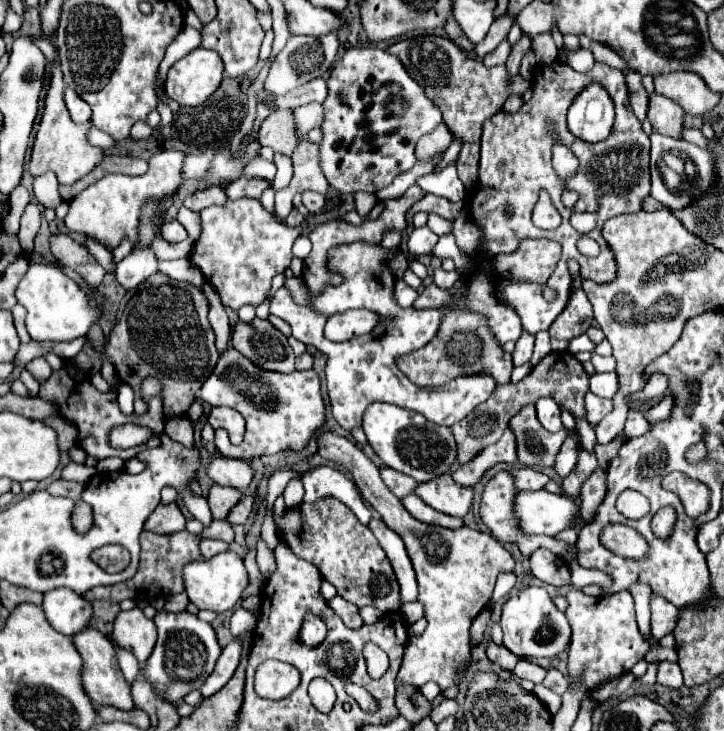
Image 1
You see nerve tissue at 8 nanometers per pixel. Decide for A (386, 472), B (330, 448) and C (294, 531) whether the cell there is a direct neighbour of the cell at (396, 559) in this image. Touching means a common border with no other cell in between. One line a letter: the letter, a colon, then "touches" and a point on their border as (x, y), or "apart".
A: apart
B: touches (406, 552)
C: touches (388, 560)

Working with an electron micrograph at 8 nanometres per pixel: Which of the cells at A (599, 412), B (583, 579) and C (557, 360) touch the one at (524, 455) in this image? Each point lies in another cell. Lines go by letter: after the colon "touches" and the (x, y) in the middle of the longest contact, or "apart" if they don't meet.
A: apart
B: apart
C: touches (518, 412)

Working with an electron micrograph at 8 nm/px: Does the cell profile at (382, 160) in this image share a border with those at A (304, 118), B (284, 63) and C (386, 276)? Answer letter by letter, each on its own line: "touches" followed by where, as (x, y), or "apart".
A: touches (322, 114)
B: touches (331, 68)
C: apart

